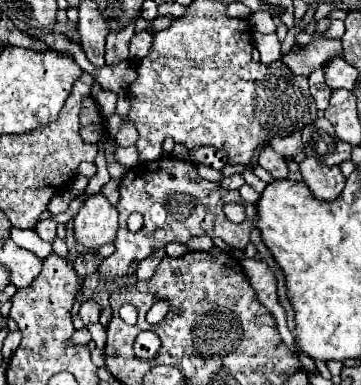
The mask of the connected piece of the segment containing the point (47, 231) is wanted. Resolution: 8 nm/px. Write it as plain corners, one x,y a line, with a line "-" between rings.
51,218
51,220
39,220
33,230
37,230
37,236
41,236
43,240
51,242
55,238
55,228
57,228
57,222

